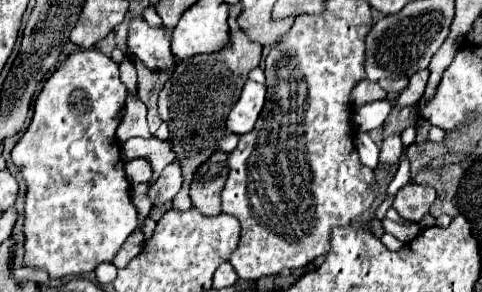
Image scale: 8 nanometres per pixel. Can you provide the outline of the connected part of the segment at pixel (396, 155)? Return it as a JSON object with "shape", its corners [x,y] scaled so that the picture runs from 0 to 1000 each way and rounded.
{"shape":[[[826,459],[805,466],[788,500],[788,562],[797,562],[797,568],[826,562],[830,555],[830,521],[834,521],[830,466]]]}

